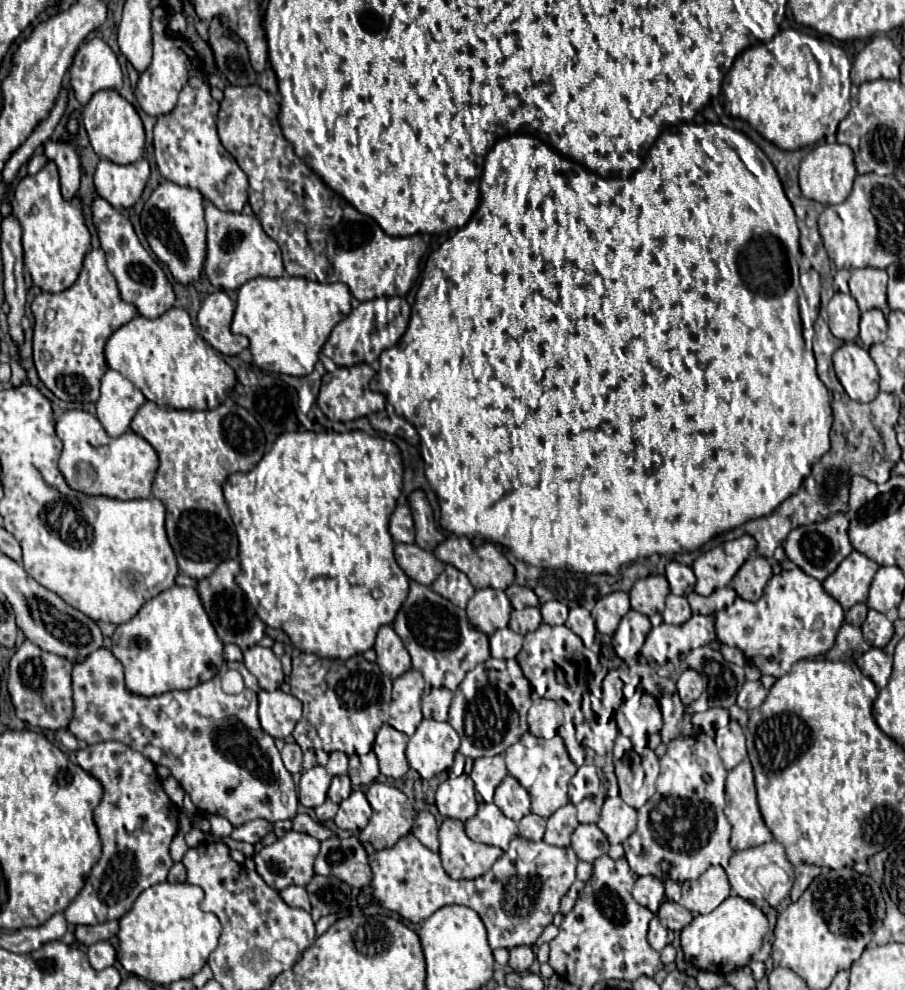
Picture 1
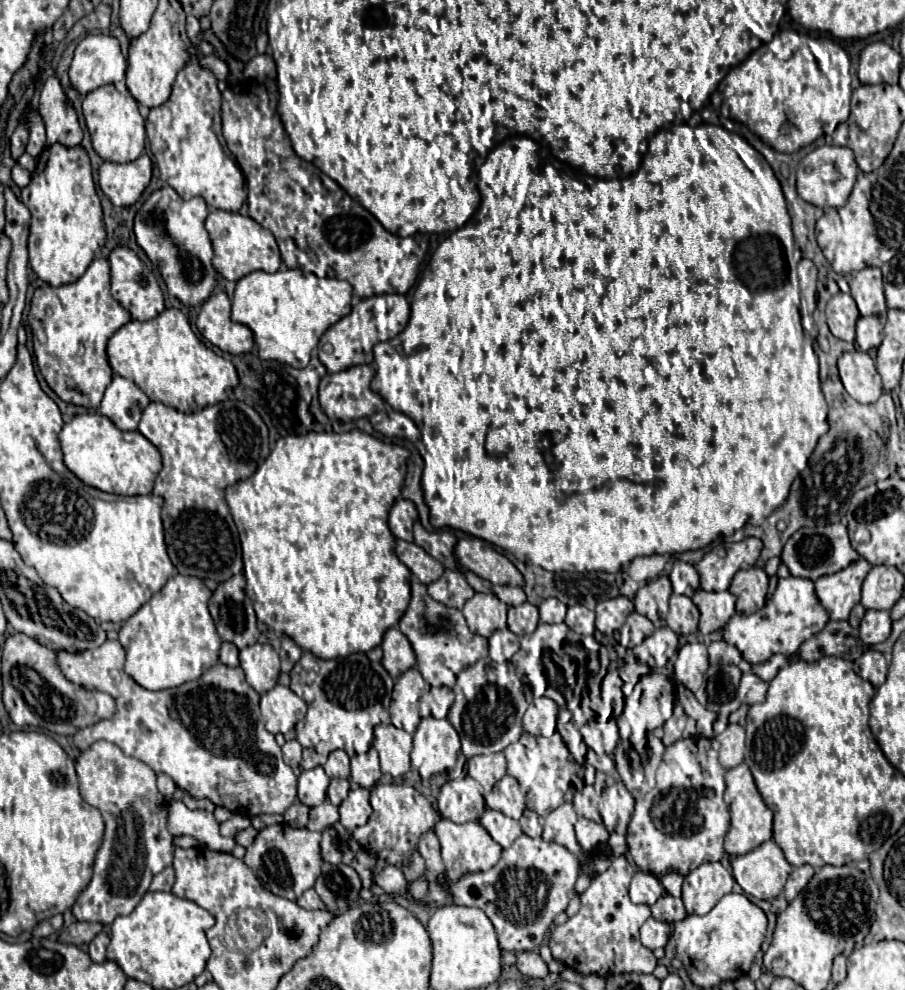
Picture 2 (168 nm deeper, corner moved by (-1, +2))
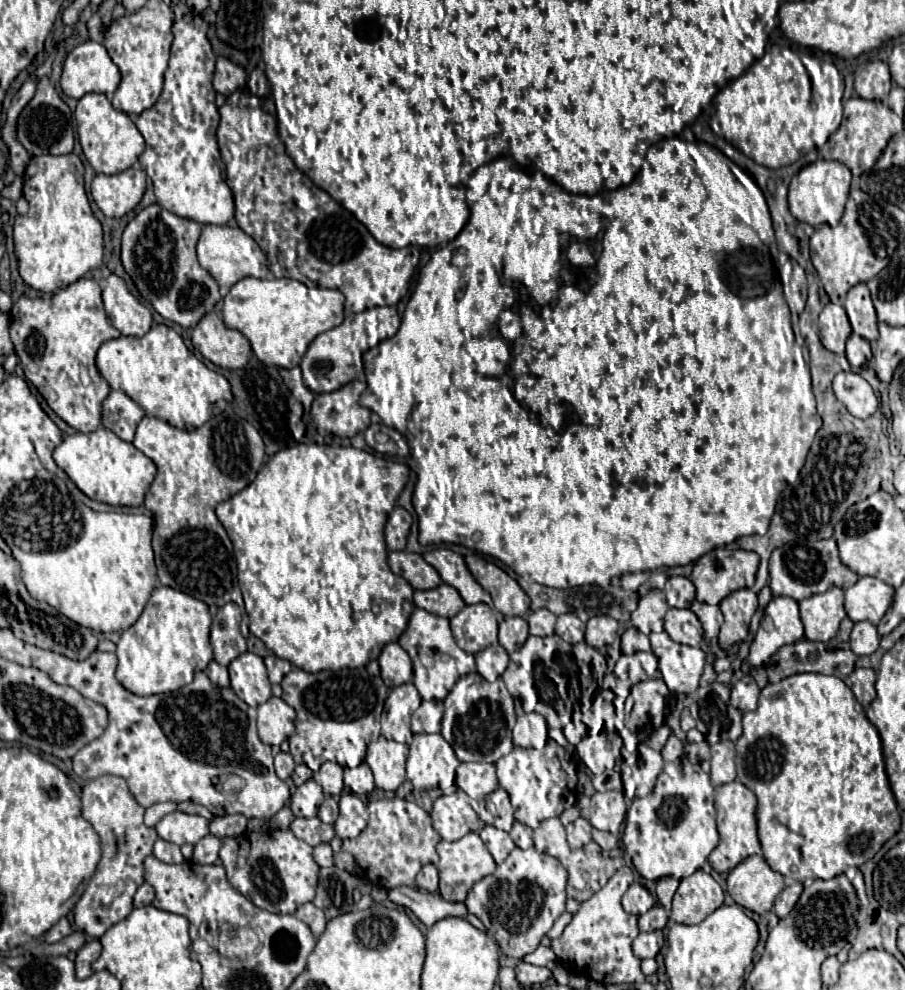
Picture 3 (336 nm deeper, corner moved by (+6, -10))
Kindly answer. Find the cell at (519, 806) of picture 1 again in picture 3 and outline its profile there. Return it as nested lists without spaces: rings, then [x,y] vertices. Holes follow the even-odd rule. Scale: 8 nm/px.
[[[497,788],[495,792],[487,794],[481,800],[481,808],[479,808],[479,818],[485,824],[491,824],[499,830],[509,832],[515,818],[513,818],[513,806],[509,802],[509,794],[503,788]]]

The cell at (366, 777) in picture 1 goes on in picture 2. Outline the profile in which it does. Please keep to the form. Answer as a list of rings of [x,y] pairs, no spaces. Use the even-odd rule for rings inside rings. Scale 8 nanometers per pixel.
[[[370,748],[366,754],[352,758],[352,780],[360,784],[362,788],[372,788],[382,778],[380,764],[378,764],[378,752]]]

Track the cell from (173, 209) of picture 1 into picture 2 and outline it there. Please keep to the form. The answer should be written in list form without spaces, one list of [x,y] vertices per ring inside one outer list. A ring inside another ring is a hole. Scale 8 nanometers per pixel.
[[[162,186],[150,194],[134,218],[134,234],[140,248],[160,270],[170,296],[176,296],[188,306],[202,304],[216,286],[216,272],[212,268],[212,242],[208,230],[204,228],[206,216],[208,206],[202,196],[184,200],[170,186]]]

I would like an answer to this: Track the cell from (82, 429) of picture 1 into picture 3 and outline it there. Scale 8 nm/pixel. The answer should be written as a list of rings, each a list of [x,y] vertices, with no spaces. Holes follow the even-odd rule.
[[[103,426],[89,434],[77,432],[65,436],[65,440],[55,448],[53,458],[85,496],[111,506],[141,506],[145,492],[157,474],[153,460],[149,460],[143,452],[137,452],[131,442],[121,440]]]

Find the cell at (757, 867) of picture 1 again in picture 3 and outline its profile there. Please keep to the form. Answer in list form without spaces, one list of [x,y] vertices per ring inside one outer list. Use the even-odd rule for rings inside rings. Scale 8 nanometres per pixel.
[[[749,856],[727,876],[729,896],[743,908],[765,914],[785,888],[785,878],[771,870],[763,856]]]

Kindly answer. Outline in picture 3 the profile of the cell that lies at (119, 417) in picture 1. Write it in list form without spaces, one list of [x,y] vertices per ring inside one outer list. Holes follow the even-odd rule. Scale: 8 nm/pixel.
[[[111,390],[103,402],[103,426],[125,442],[133,440],[135,428],[143,416],[145,412],[125,392]]]

